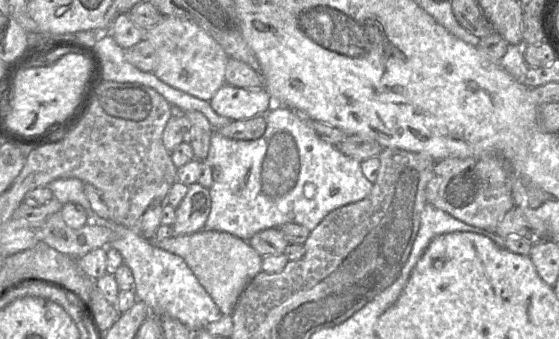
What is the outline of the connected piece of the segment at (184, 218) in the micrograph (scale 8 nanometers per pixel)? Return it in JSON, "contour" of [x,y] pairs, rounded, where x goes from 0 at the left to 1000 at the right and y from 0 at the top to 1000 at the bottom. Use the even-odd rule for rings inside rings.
{"contour":[[[352,537],[342,543],[335,572],[313,619],[315,646],[308,667],[311,693],[336,693],[361,678],[376,617],[374,558]]]}

